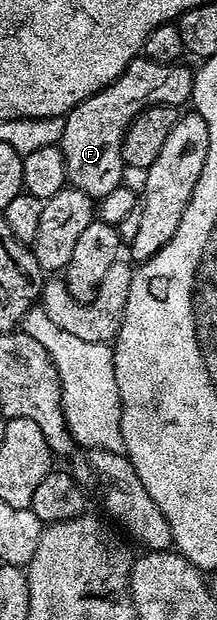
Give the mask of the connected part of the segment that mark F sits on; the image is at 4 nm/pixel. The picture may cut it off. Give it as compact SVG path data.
M138 55L125 68L123 75L119 75L119 79L105 85L95 95L83 99L83 103L79 103L72 111L65 114L65 126L59 148L65 160L65 176L68 184L94 199L111 195L111 191L115 191L115 187L123 184L124 177L121 176L127 173L127 166L123 159L123 139L129 124L151 105L181 107L184 101L186 104L193 95L193 74L194 70L188 69L185 63L174 63L172 65L155 63L150 57Z

